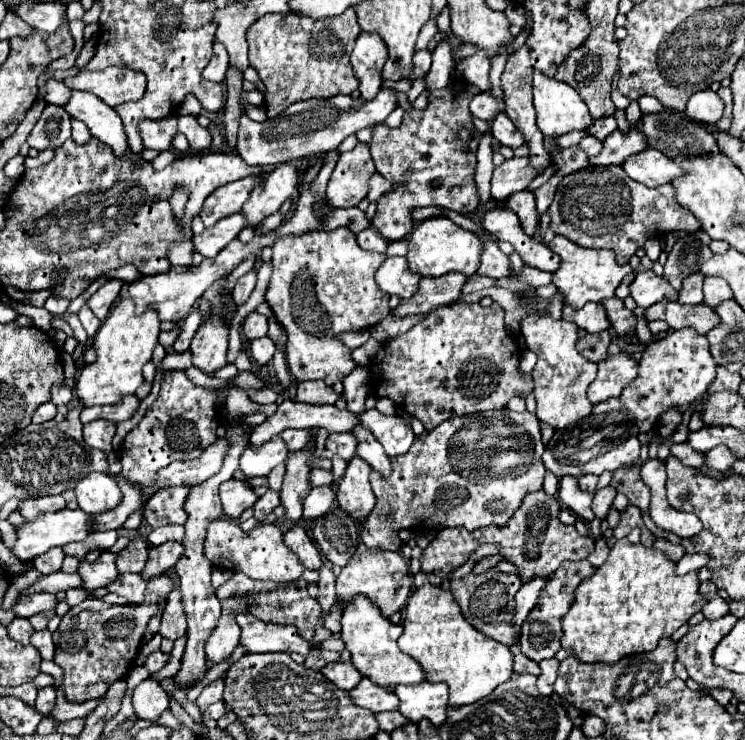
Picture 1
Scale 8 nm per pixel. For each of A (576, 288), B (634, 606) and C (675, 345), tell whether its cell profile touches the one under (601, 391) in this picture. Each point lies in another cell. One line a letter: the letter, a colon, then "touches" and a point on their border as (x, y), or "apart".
A: apart
B: apart
C: touches (632, 381)

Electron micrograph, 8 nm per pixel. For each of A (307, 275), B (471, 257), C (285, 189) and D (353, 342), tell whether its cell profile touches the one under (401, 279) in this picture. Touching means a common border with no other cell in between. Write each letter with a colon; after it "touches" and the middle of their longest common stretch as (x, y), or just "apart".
A: touches (377, 282)
B: touches (410, 269)
C: apart
D: apart

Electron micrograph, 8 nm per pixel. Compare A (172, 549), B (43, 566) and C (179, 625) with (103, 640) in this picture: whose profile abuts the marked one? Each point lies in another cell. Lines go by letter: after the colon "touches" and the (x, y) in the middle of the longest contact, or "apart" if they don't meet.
A: touches (158, 575)
B: apart
C: touches (170, 591)

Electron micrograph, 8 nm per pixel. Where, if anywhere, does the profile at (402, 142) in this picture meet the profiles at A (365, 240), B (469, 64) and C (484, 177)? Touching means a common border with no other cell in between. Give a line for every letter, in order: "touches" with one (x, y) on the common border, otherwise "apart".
A: touches (379, 233)
B: touches (469, 82)
C: touches (475, 170)

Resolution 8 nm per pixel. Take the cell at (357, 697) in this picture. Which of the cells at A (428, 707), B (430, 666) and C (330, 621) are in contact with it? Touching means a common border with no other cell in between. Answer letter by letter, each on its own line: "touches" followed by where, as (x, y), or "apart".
A: touches (397, 697)
B: apart
C: apart

